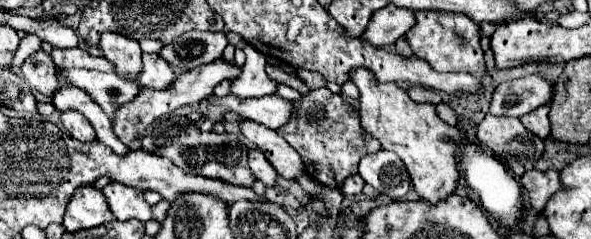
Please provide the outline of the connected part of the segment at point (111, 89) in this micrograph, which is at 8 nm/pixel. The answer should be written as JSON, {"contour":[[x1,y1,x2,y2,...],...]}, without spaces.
{"contour":[[62,70,62,78,68,86,78,86,86,90,86,94,90,94,90,98,94,98,94,102,98,102,98,106,102,106,102,110,106,110,110,118,114,118,114,112,124,102,130,102,140,92,138,84,122,80,116,74,98,70]]}

